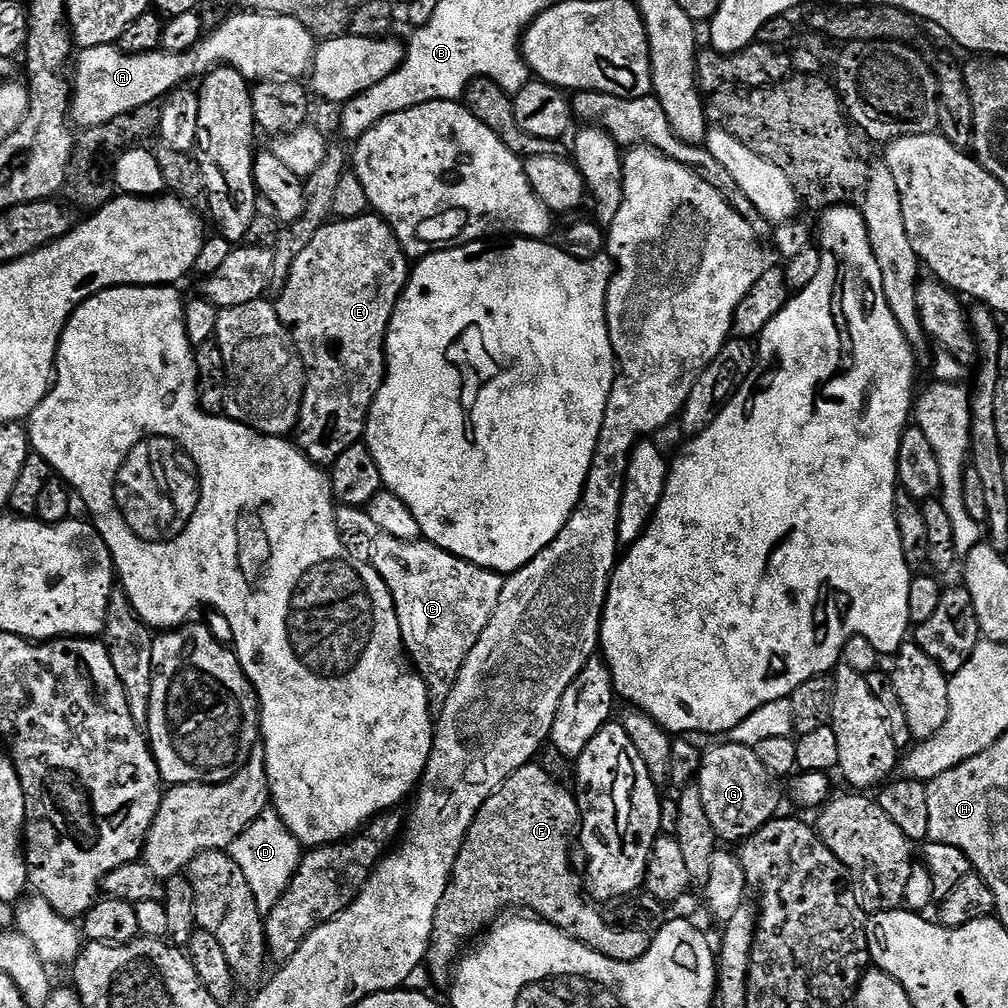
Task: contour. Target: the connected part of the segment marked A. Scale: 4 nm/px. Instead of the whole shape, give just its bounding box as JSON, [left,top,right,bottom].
[70,10,317,129]

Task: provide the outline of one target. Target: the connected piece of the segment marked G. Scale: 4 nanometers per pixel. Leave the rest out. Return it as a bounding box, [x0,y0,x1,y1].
[698,742,780,842]

